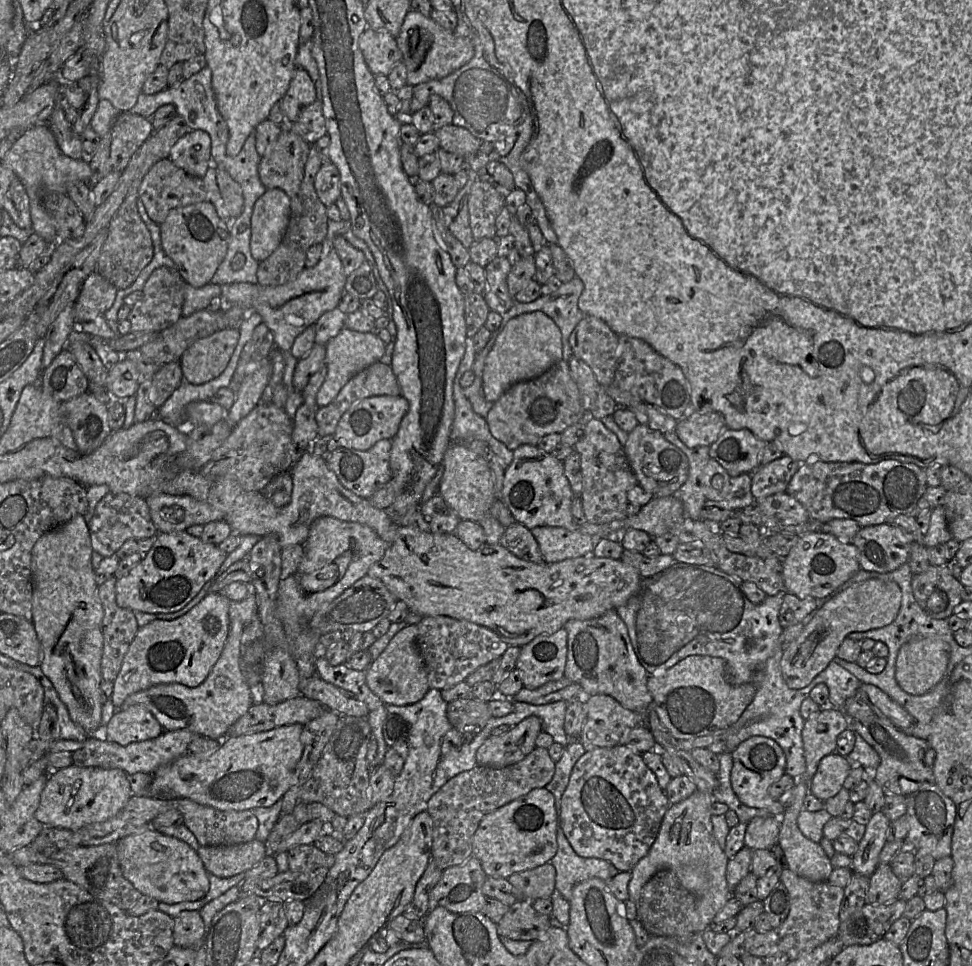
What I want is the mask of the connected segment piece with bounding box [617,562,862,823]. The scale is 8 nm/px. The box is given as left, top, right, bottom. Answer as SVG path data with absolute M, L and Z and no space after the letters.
M676 562L651 579L642 578L642 592L631 597L617 612L627 627L635 655L649 677L665 672L688 656L706 655L726 661L729 683L755 686L754 699L736 721L736 727L743 727L727 738L726 751L718 754L718 786L712 793L713 802L727 804L736 812L740 822L748 823L756 816L770 814L767 810L743 804L734 793L730 781L731 752L752 736L771 738L785 754L785 774L801 778L806 770L802 741L805 719L800 713L803 700L817 684L823 683L829 690L828 707L844 713L845 701L856 696L862 682L833 660L806 687L789 688L780 667L784 629L779 622L779 611L787 592L768 596L761 604L755 605L743 592L742 583L715 566Z

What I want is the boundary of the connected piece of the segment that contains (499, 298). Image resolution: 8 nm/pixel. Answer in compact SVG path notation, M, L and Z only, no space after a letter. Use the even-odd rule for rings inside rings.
M497 256L484 268L486 288L483 296L490 310L504 315L517 302L510 295L507 285L507 276L512 265L507 257Z

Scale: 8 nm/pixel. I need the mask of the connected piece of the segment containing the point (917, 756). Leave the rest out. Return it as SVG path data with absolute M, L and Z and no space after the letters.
M878 716L866 722L851 721L851 728L848 729L852 729L855 733L860 734L878 753L880 764L873 773L869 774L869 778L872 778L881 787L885 796L909 796L909 794L903 793L903 790L899 785L901 778L906 778L918 784L935 784L933 763L934 752L936 751L931 747L927 740L907 735L887 720L881 719Z

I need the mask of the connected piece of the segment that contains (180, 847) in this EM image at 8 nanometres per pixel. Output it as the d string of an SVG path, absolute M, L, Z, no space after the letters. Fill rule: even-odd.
M152 827L116 842L123 876L142 894L159 903L176 904L203 898L210 888L208 872L195 851L186 842L167 836Z

